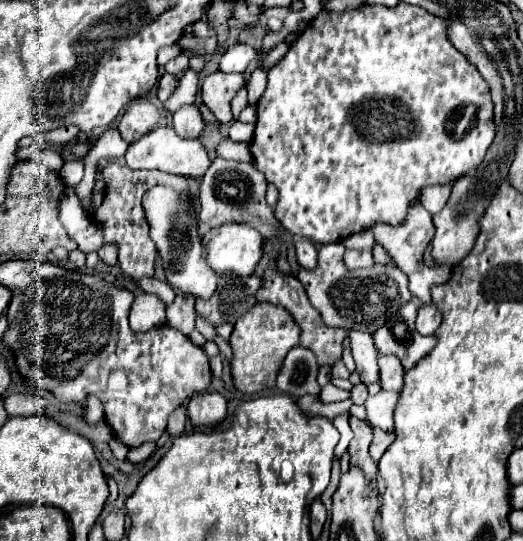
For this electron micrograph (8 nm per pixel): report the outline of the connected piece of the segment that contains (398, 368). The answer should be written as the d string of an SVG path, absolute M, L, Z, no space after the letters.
M378 356L378 364L380 364L380 384L382 390L392 390L392 392L400 392L404 386L404 368L400 364L400 360L396 356Z

